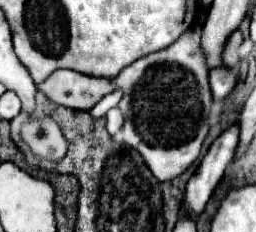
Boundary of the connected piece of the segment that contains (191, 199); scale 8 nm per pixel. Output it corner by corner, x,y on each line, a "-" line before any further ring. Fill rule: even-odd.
238,123
230,125
208,149
208,153
204,155
204,159
200,161
198,169
194,171
194,175
188,181
186,187
186,197
182,203
182,211
188,211
192,215
200,215
202,209
206,207
214,187
218,185
218,181
222,179
228,163
234,159
234,151
238,147

